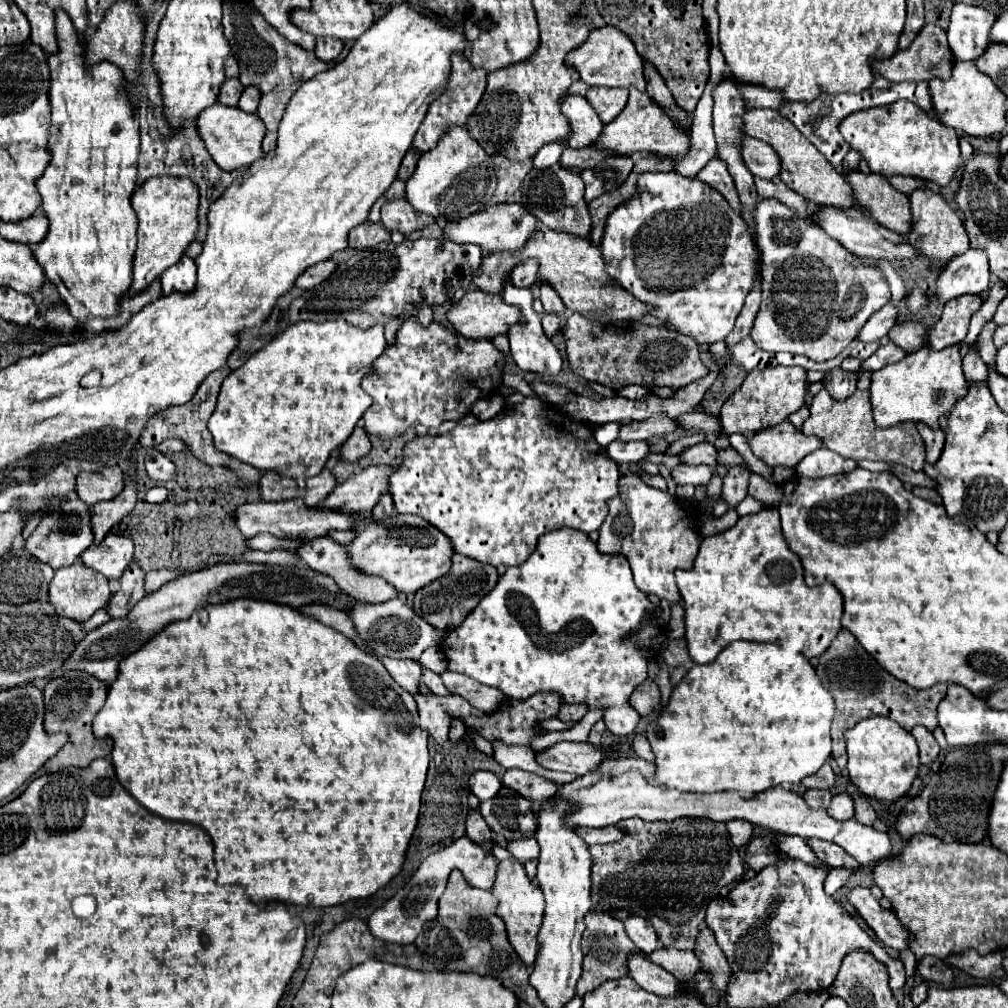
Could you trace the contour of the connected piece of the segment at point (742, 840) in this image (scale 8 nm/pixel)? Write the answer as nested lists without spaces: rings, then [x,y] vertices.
[[[730,820],[728,824],[728,832],[730,832],[730,838],[736,846],[746,846],[752,838],[752,832],[754,832],[754,826],[750,822],[742,822],[742,820]]]

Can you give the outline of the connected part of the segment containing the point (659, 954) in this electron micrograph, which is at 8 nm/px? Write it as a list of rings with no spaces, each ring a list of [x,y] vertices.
[[[658,948],[652,954],[644,954],[650,962],[662,966],[670,974],[674,974],[680,982],[688,982],[700,968],[696,954],[692,950],[676,950],[676,948]]]

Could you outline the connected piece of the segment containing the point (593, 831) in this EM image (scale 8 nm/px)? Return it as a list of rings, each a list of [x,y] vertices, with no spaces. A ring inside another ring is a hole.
[[[578,826],[578,836],[588,844],[610,844],[624,838],[624,830],[618,826],[604,826],[604,828],[586,828]]]

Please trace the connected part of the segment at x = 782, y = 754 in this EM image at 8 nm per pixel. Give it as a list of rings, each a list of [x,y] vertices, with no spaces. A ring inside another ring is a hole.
[[[732,642],[730,646],[726,646],[726,650],[722,650],[722,654],[710,662],[710,664],[696,664],[684,678],[680,684],[676,684],[676,688],[672,690],[670,696],[670,704],[666,706],[666,710],[660,714],[658,720],[650,722],[646,726],[646,738],[652,746],[652,752],[656,754],[656,768],[658,768],[658,776],[662,778],[662,782],[666,782],[666,786],[676,788],[680,792],[720,792],[720,790],[732,790],[738,792],[744,798],[752,798],[758,792],[764,792],[772,786],[780,786],[780,784],[798,784],[802,778],[816,774],[820,770],[820,766],[828,760],[830,756],[830,748],[832,748],[832,738],[830,738],[830,724],[832,718],[836,714],[836,706],[834,706],[834,698],[832,694],[822,686],[822,682],[818,682],[818,674],[814,670],[814,666],[808,662],[806,656],[798,654],[798,652],[788,652],[784,648],[780,648],[778,644],[758,644],[758,642]]]

